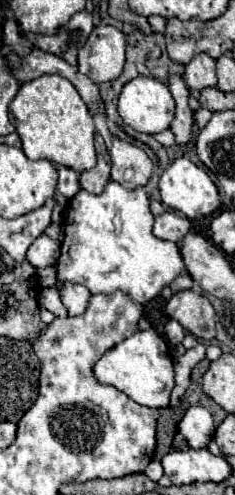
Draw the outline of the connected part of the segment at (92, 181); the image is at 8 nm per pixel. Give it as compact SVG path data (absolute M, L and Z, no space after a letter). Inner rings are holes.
M95 133L95 151L97 151L97 165L89 171L79 173L79 183L89 193L101 193L105 189L105 185L109 183L111 159L109 159L109 151L105 147L105 141L99 133Z

